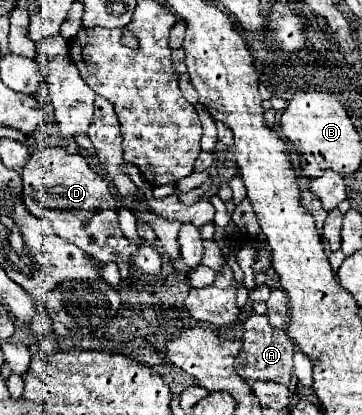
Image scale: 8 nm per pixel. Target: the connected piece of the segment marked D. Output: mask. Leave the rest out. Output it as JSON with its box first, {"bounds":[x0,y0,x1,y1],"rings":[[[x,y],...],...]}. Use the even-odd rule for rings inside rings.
{"bounds":[22,147,162,273],"rings":[[[44,147],[36,151],[22,171],[22,201],[32,215],[54,223],[60,237],[78,245],[100,263],[134,261],[140,255],[140,269],[144,273],[158,273],[162,269],[160,253],[150,245],[130,245],[122,235],[118,237],[118,199],[108,181],[94,173],[88,159],[80,153],[66,153],[62,147]]]}

